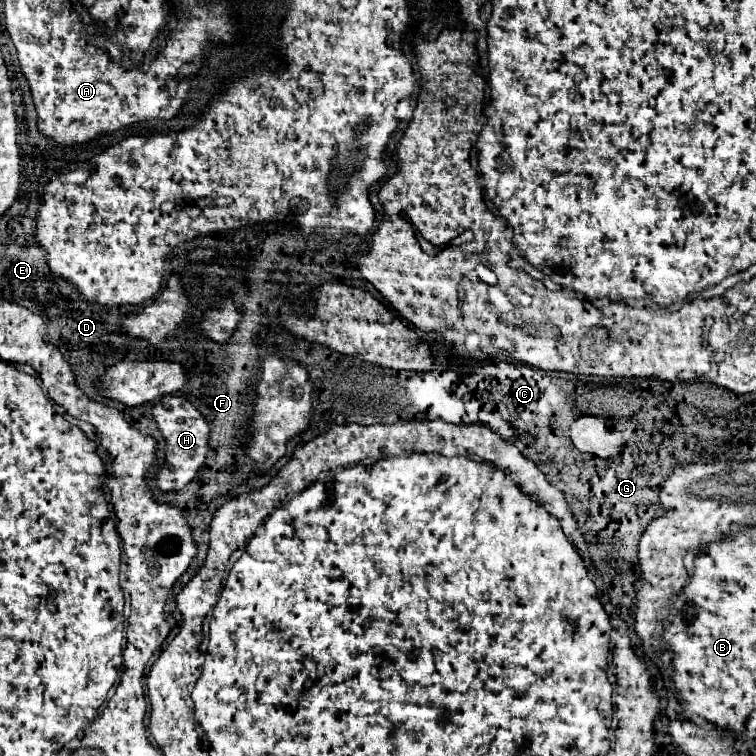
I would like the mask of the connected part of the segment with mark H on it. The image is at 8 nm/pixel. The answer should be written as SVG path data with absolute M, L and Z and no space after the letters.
M162 396L154 408L152 408L152 418L158 424L158 430L162 432L166 440L164 448L164 464L156 472L156 488L160 492L176 492L182 490L198 472L202 466L206 454L208 454L208 422L204 416L184 398L180 396Z

